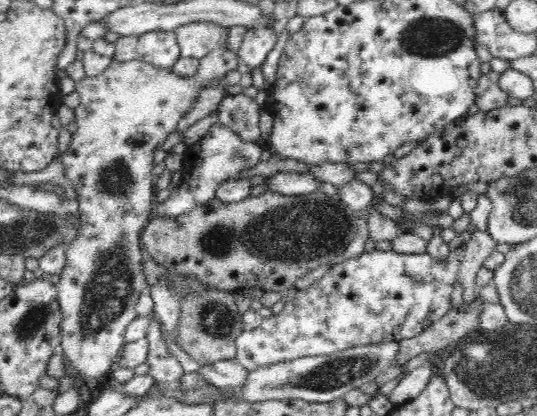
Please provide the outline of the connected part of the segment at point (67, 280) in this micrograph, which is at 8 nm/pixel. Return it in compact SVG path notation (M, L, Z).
M224 28L224 36L220 41L219 47L216 47L213 51L210 51L205 57L200 59L198 71L190 77L183 77L179 73L173 72L173 69L157 68L150 63L143 60L131 60L126 62L111 62L111 66L105 69L105 72L101 72L99 77L85 77L83 81L76 85L76 92L81 96L81 103L75 110L73 122L77 123L77 131L72 135L72 141L67 148L67 151L59 157L64 165L65 175L72 181L73 187L76 191L79 201L79 217L77 221L80 223L80 234L77 239L70 245L67 252L67 259L64 270L60 275L58 284L56 285L58 291L58 300L60 301L60 310L62 313L61 322L61 348L63 348L63 357L66 361L67 371L73 379L79 377L87 386L100 386L105 387L109 384L109 375L113 364L117 364L120 360L121 353L123 353L125 340L124 333L126 327L138 316L136 307L138 303L138 297L141 292L146 288L146 277L143 274L143 266L141 266L141 259L144 257L142 241L142 231L145 228L145 223L150 222L149 218L154 216L153 201L153 156L155 151L161 149L161 145L166 141L167 137L171 133L177 130L177 126L187 113L191 113L195 109L195 103L201 95L201 90L209 89L205 86L214 80L224 79L225 75L230 71L238 70L240 65L240 59L236 53L233 53L225 46L225 41L228 41L227 33L230 30Z

